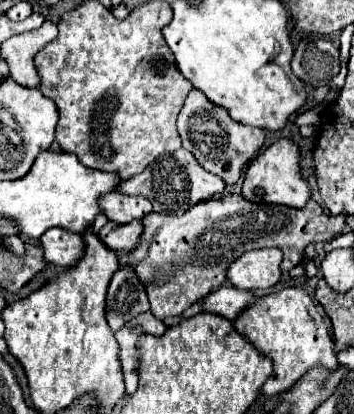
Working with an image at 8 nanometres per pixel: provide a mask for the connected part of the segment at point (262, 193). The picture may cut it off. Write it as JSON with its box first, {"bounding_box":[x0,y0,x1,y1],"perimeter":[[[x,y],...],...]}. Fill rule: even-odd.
{"bounding_box":[242,139,310,207],"perimeter":[[[280,139],[266,147],[260,155],[256,155],[254,161],[250,161],[244,171],[242,197],[254,203],[278,203],[286,207],[306,205],[306,201],[310,199],[310,189],[300,175],[298,145],[294,145],[290,139]]]}

